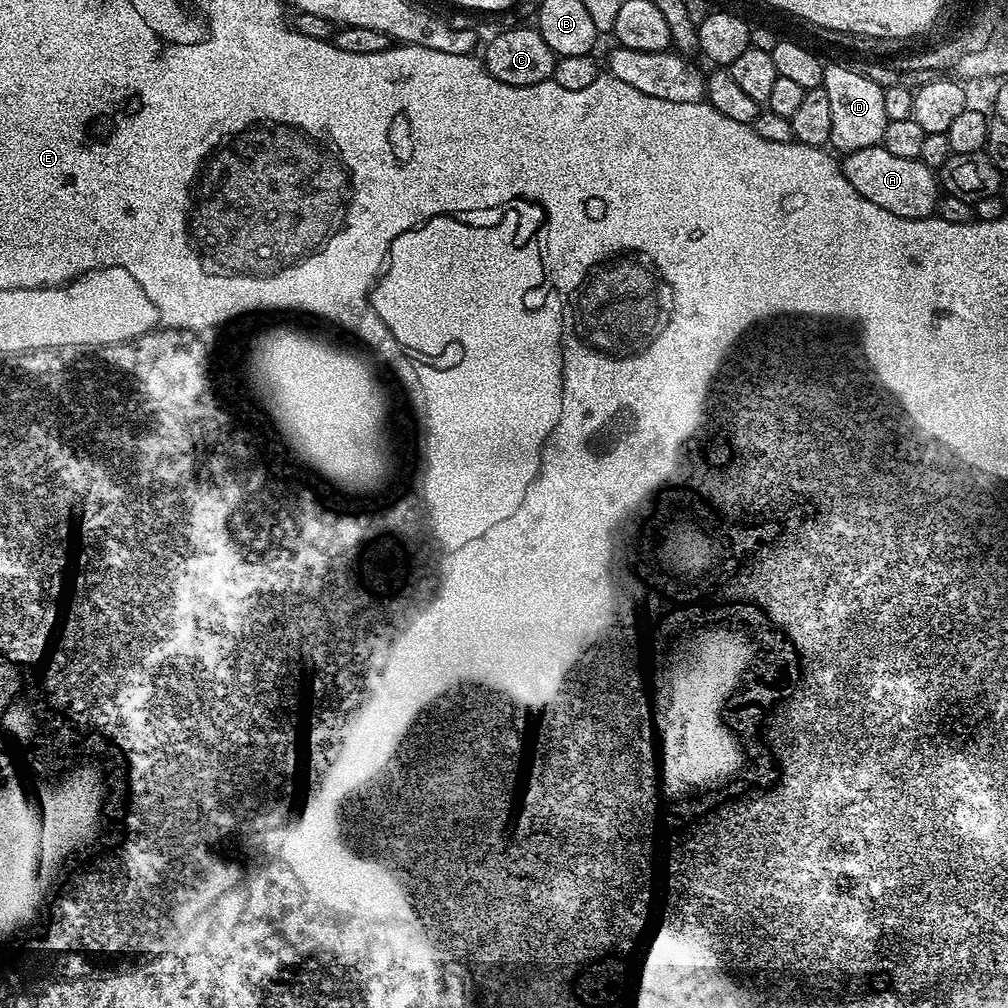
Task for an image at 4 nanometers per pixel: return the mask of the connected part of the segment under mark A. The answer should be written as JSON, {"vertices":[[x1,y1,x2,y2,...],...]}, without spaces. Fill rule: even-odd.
{"vertices":[[877,146,847,153,843,157,842,167,854,190,858,190,866,202,874,202,874,206,890,210,890,214,898,214,898,218,921,220,937,211,937,204,942,197,938,176,920,159,897,158,890,154,890,150]]}

